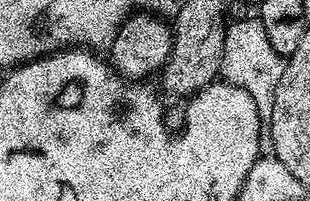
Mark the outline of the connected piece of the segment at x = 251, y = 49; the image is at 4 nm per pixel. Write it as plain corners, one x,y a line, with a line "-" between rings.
260,18
241,19
228,24
225,31
224,49
221,56
220,76
230,85
242,87
251,95
255,102
258,117
262,123
260,127
259,155
270,157
274,151
271,140
271,129
268,127
271,119
271,110
274,107
275,91
278,89
279,80
285,70
284,56
273,49
267,31

